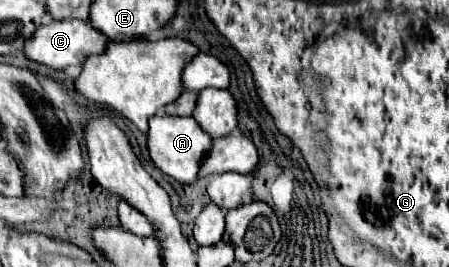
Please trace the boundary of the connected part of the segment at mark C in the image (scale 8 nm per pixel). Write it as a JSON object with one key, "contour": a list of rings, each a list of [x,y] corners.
{"contour":[[[65,18],[65,20],[49,20],[43,22],[37,32],[33,34],[33,38],[29,38],[25,42],[25,54],[27,58],[41,62],[49,68],[55,70],[65,70],[67,66],[75,66],[75,64],[83,64],[87,56],[91,54],[101,54],[107,48],[107,36],[99,34],[99,30],[95,30],[95,26],[91,26],[91,20],[79,20],[79,18]]]}

